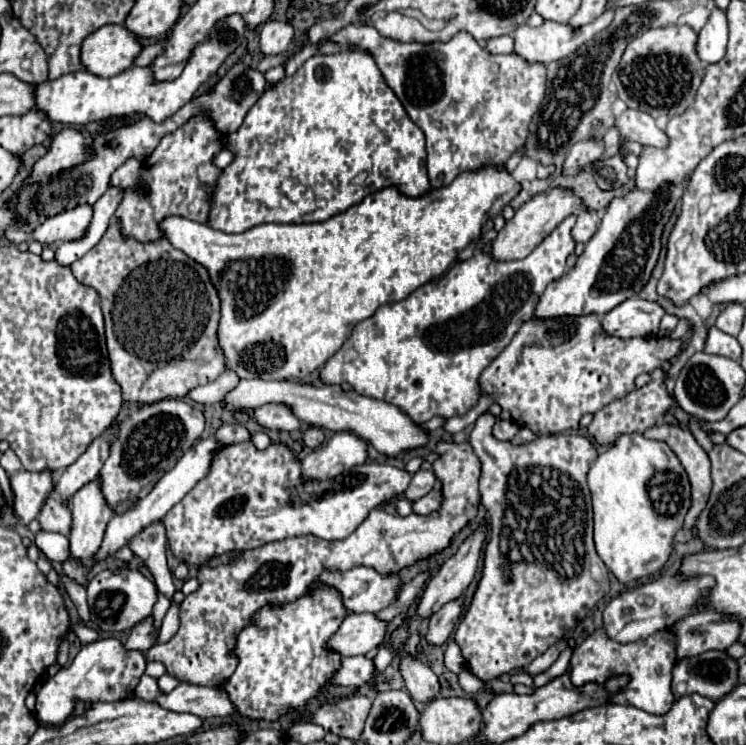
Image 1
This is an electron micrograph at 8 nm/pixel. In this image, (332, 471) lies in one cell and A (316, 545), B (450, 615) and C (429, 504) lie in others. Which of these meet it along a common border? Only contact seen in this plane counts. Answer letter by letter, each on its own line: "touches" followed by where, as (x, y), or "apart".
A: apart
B: apart
C: apart

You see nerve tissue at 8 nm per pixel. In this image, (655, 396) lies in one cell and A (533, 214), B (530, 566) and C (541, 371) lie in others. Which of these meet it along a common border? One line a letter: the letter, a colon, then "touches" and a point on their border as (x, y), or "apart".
A: apart
B: touches (591, 440)
C: touches (613, 401)

